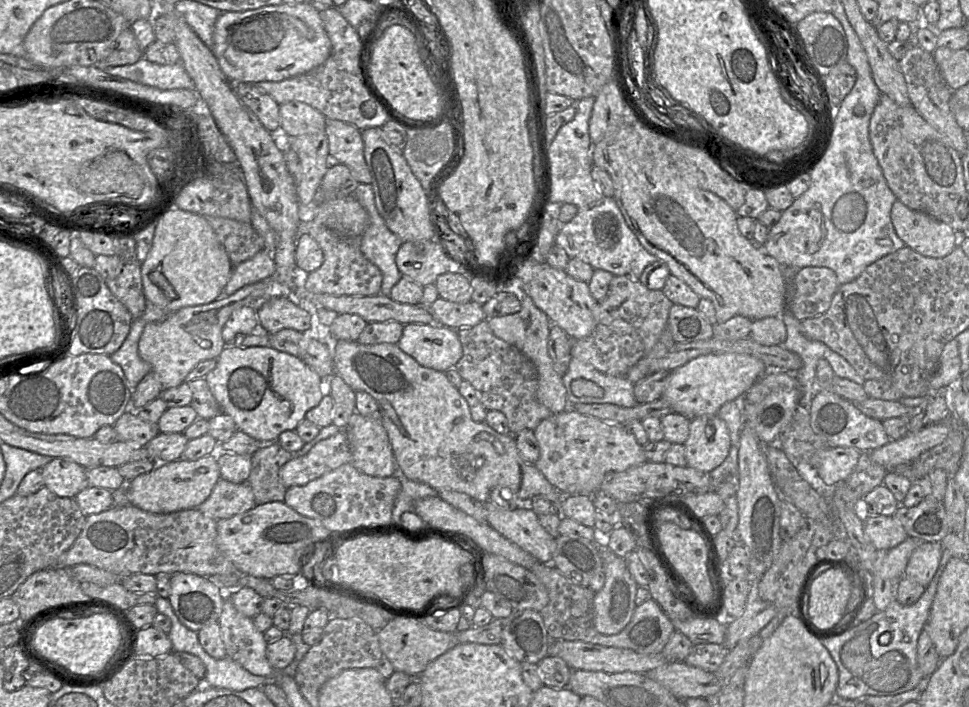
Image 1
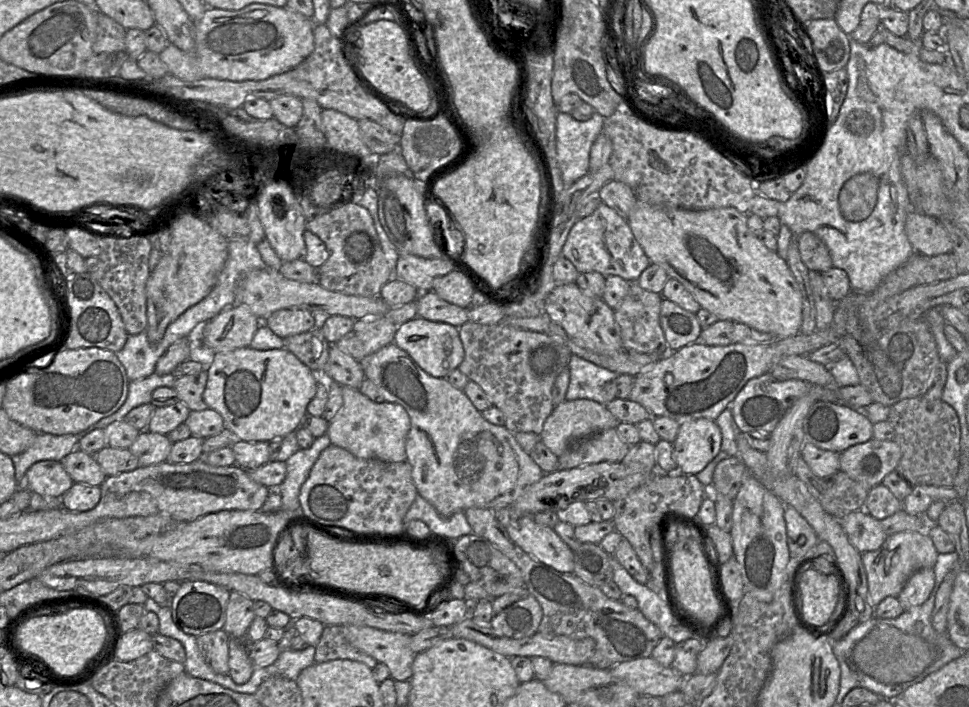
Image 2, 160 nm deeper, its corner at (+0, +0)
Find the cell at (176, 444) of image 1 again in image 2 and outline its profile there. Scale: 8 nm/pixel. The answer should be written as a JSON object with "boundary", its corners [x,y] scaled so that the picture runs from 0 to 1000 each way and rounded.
{"boundary":[[[147,608],[133,636],[142,649],[143,661],[150,661],[173,652],[178,629],[172,615]]]}

